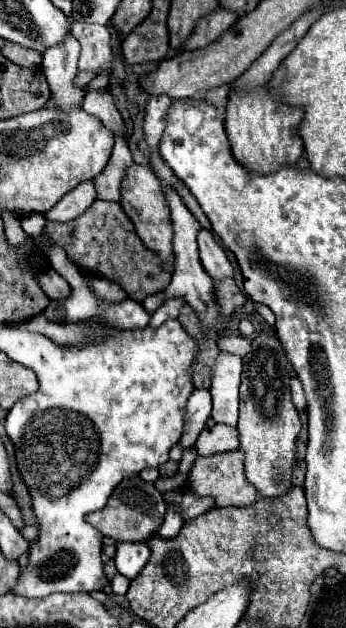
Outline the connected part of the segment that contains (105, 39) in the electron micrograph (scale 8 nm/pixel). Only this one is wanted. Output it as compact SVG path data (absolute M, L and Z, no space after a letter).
M71 22L71 34L81 44L79 70L97 70L111 74L111 34L107 26Z

